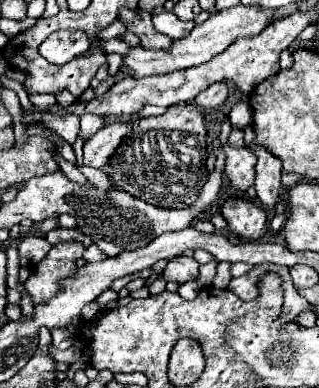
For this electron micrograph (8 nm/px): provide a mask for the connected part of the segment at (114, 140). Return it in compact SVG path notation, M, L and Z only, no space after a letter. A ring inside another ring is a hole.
M118 122L98 130L84 144L84 164L92 168L102 168L128 132L130 132L130 124L118 124Z

